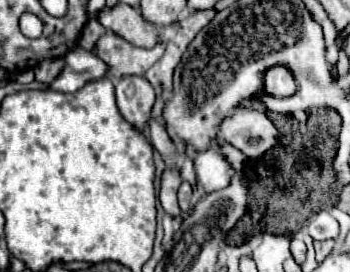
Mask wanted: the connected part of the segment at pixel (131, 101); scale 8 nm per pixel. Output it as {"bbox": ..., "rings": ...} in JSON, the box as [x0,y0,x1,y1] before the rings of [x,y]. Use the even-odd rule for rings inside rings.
{"bbox":[116,77,156,131],"rings":[[[122,77],[116,81],[116,103],[122,117],[136,129],[144,131],[152,117],[156,93],[144,77]]]}

